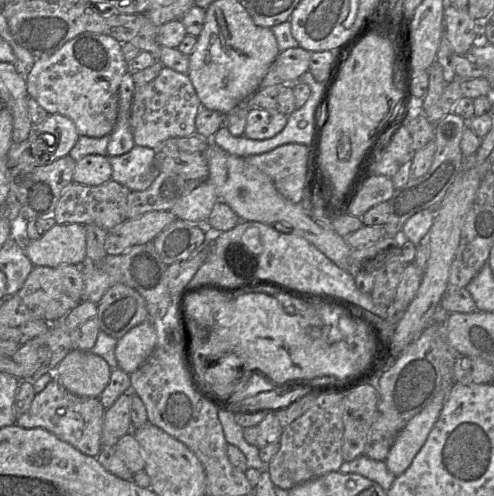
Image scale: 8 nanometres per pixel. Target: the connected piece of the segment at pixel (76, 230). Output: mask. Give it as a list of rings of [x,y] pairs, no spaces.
[[[56,224],[37,240],[22,238],[24,251],[34,266],[80,265],[87,258],[85,225]]]

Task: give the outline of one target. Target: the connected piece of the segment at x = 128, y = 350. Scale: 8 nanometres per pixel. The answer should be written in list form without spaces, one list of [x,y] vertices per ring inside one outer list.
[[[146,320],[118,339],[115,356],[118,366],[127,374],[136,371],[158,345],[157,332]]]

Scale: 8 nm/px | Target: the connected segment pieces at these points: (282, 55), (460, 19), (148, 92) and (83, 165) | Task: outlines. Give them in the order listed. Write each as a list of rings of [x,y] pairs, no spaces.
[[[301,47],[279,52],[274,61],[274,68],[282,84],[293,86],[299,82],[299,77],[309,71],[310,57],[311,51]]]
[[[453,5],[444,9],[445,34],[457,55],[467,55],[477,40],[477,24],[468,13]]]
[[[163,66],[156,78],[135,88],[130,115],[135,145],[155,149],[169,138],[196,134],[195,118],[201,108],[188,75]]]
[[[87,155],[76,162],[73,182],[97,186],[112,180],[113,169],[108,155]]]

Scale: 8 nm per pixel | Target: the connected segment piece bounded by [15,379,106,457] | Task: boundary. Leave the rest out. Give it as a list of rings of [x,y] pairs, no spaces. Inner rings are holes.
[[[53,379],[35,395],[29,410],[16,419],[15,425],[46,429],[83,454],[97,457],[102,449],[101,434],[105,410],[99,398],[76,396],[67,391],[57,379]]]

